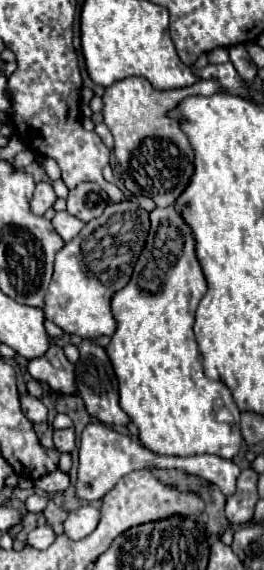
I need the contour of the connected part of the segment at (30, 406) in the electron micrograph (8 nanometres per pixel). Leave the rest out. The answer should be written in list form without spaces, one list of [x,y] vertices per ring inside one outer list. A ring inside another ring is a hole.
[[[26,394],[26,396],[20,398],[20,402],[22,402],[22,412],[26,414],[26,418],[28,418],[30,422],[34,422],[34,424],[46,422],[46,414],[48,414],[48,410],[46,410],[46,406],[44,406],[38,398]]]

